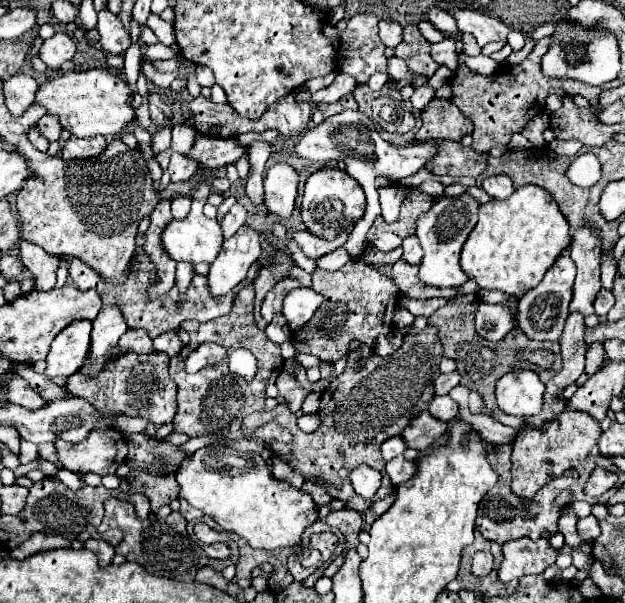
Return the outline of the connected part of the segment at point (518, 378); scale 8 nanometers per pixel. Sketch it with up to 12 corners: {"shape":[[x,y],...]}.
{"shape":[[535,371],[497,381],[497,405],[507,415],[541,411],[545,385]]}

